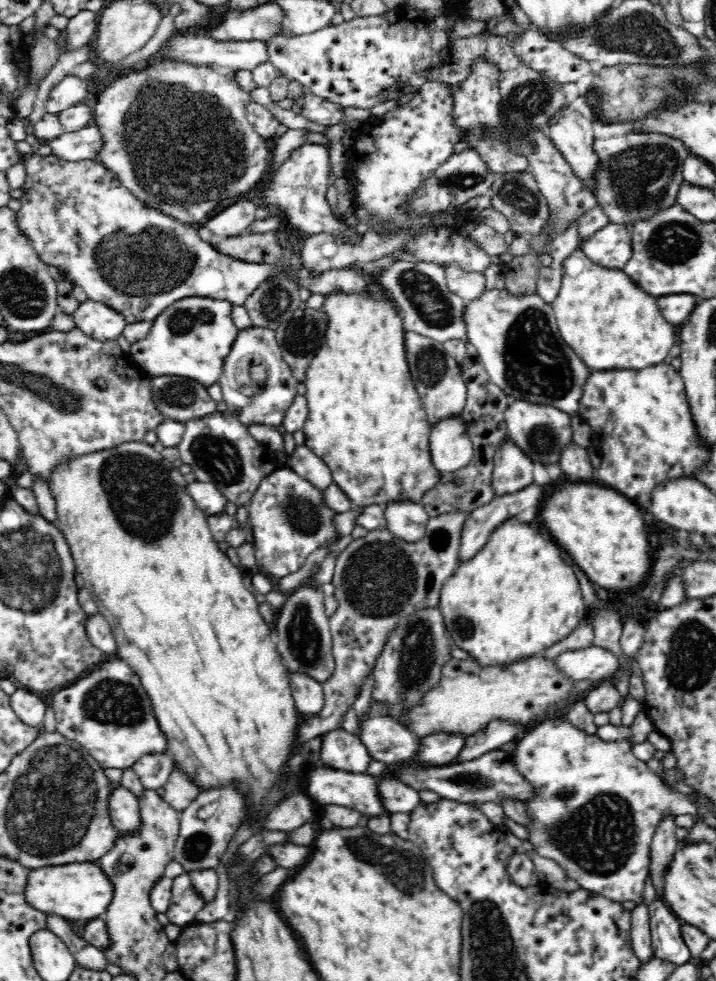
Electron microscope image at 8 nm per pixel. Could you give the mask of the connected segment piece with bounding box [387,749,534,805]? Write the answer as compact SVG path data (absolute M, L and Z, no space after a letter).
M494 749L482 754L478 758L446 765L430 766L413 761L400 761L392 763L388 773L392 777L398 777L400 781L412 786L416 790L433 790L442 799L455 800L464 804L493 802L498 805L504 798L515 798L526 804L534 796L534 787L526 781L526 777L516 769L513 752L504 752Z

